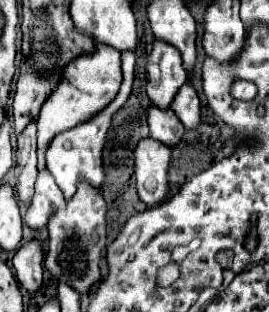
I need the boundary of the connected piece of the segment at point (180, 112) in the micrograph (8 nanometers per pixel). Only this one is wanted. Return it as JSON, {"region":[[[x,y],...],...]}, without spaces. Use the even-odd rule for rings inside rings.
{"region":[[[186,83],[178,93],[172,103],[172,111],[176,117],[182,121],[182,125],[188,131],[194,131],[200,125],[200,101],[190,83]]]}

